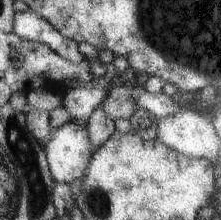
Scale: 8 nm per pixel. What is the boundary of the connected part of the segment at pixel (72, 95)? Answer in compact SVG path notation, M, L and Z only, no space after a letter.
M75 87L62 93L62 107L71 119L85 120L103 103L107 90L104 87Z

